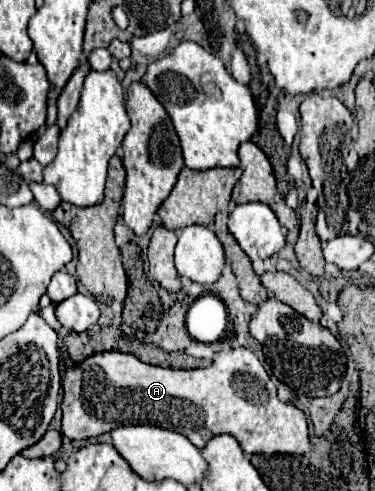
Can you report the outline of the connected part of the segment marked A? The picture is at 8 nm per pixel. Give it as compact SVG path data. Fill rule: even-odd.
M227 266L221 274L221 278L207 286L207 292L217 294L229 310L233 330L235 330L235 344L245 348L235 350L223 350L217 352L213 358L213 364L203 370L177 370L177 368L161 368L153 364L145 364L133 354L125 352L101 352L93 354L87 360L79 362L77 366L71 366L65 372L63 378L63 434L71 440L85 440L91 436L101 436L105 432L115 430L117 426L129 426L129 424L151 424L161 426L165 430L179 432L187 436L197 448L203 448L213 436L219 434L231 434L243 448L245 454L307 454L311 450L309 444L309 432L307 432L307 418L305 414L295 408L291 402L281 402L277 398L277 388L273 384L269 374L265 372L259 358L261 344L249 334L249 320L251 314L247 310L245 300L239 294L239 286L235 280L233 270ZM95 364L103 370L103 376L95 376Z

